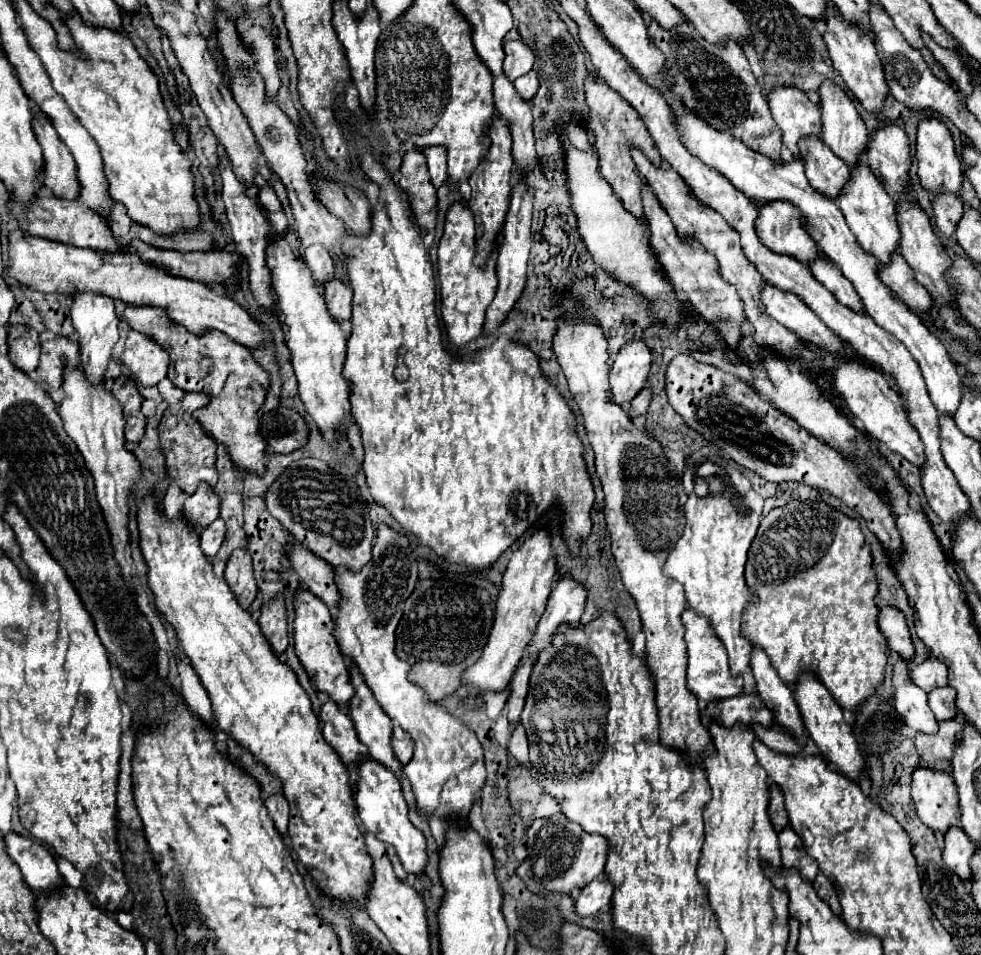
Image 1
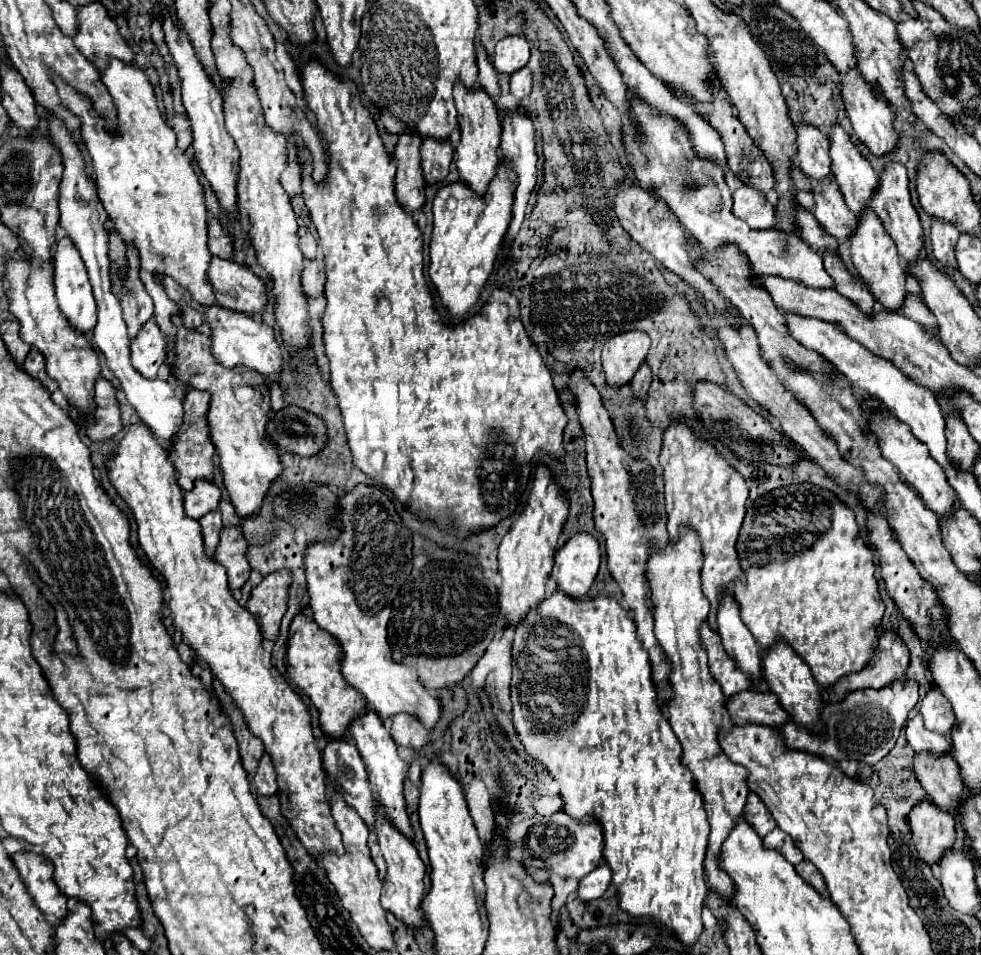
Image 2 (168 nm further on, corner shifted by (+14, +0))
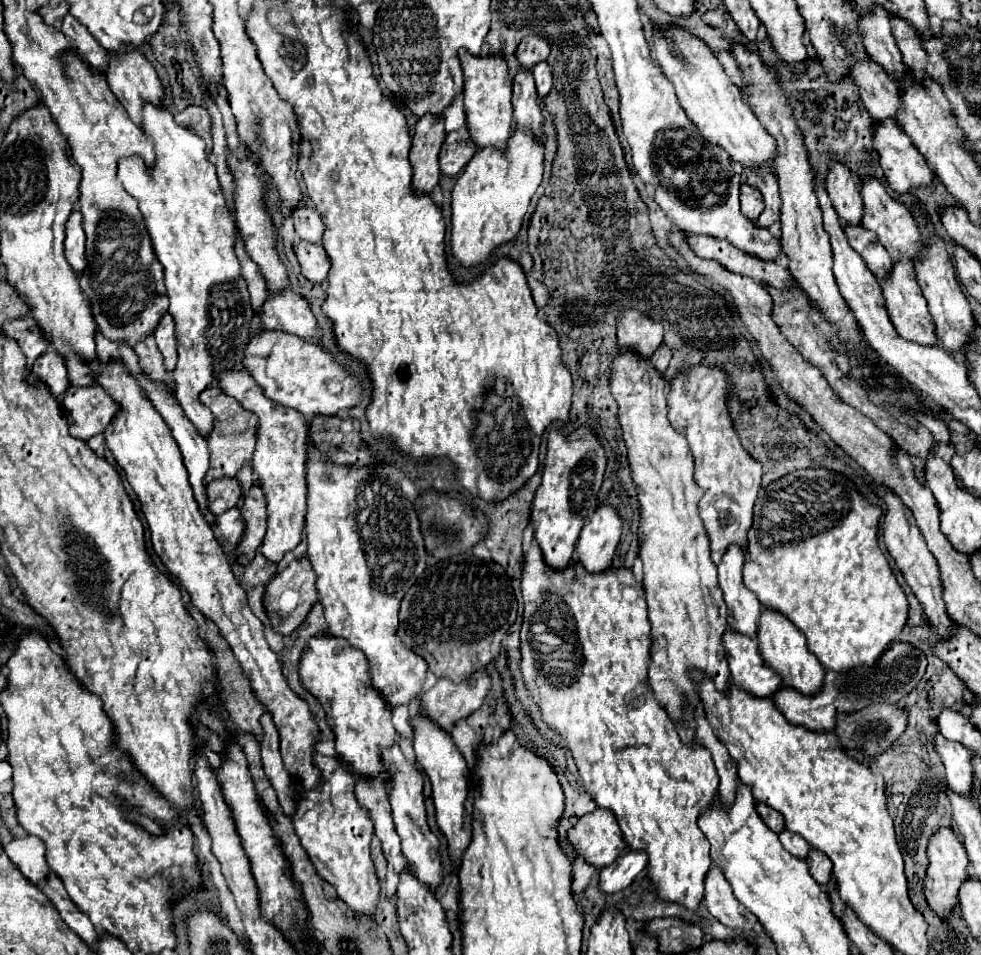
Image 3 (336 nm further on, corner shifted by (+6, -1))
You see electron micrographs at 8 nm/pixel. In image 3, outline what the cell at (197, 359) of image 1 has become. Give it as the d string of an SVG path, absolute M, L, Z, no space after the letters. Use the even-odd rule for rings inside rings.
M247 370L221 374L219 388L225 394L237 398L243 408L251 410L259 418L257 448L251 460L251 468L263 484L263 492L267 496L267 512L269 512L269 526L263 538L261 552L269 562L279 564L281 558L287 552L291 552L301 542L303 536L305 498L307 498L307 484L305 484L307 424L297 410L265 398L261 386L253 380L253 376L249 376Z

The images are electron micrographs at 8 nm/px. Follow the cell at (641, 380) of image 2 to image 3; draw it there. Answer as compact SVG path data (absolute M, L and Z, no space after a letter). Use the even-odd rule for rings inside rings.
M661 344L661 346L653 352L653 356L651 356L649 360L653 362L653 366L655 366L659 372L665 372L665 370L667 370L667 364L669 364L669 360L671 360L671 350L669 350L669 346L667 346L667 344Z

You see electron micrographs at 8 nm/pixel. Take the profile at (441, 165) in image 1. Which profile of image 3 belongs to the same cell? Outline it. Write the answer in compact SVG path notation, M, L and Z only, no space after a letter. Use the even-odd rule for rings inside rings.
M461 126L457 132L449 132L443 142L441 156L439 156L441 172L447 176L461 174L475 152L477 152L477 146L473 144L469 136L467 126Z

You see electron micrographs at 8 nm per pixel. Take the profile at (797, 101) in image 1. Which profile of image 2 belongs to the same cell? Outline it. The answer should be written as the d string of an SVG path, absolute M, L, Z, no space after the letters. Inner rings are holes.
M805 121L795 123L793 127L797 131L797 155L793 159L793 167L813 179L827 177L831 173L827 133Z

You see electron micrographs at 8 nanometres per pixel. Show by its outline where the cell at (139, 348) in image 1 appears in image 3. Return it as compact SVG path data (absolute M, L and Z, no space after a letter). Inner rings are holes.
M165 314L161 324L157 326L155 332L155 342L165 358L165 366L169 372L173 372L175 364L177 364L177 338L175 338L175 324L173 324L173 316Z

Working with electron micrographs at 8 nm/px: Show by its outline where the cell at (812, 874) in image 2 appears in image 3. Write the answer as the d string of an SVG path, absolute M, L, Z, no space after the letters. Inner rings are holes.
M817 848L809 850L809 856L805 858L809 864L809 872L817 884L827 884L831 880L831 860Z

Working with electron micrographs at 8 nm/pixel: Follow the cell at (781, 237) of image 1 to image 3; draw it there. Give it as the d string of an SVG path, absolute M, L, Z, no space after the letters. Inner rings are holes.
M741 184L741 212L749 220L757 220L757 216L763 212L763 196L749 184Z

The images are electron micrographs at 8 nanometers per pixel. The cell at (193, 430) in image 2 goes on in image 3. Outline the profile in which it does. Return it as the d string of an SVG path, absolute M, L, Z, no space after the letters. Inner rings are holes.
M211 386L201 394L201 402L205 406L211 408L211 412L215 414L215 430L211 434L211 438L207 440L209 450L211 450L211 468L207 472L207 482L213 478L223 478L223 476L235 476L237 470L251 460L253 452L255 452L255 434L257 434L257 418L251 416L249 410L245 410L235 398L227 396L225 392L221 392L221 388Z

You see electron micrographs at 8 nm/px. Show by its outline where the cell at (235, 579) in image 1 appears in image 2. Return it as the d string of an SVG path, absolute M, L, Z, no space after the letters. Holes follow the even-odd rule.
M239 525L225 527L221 531L221 539L215 549L213 559L227 569L231 591L241 589L249 579L251 567L245 559L245 551L247 551L247 541L241 533L241 527Z

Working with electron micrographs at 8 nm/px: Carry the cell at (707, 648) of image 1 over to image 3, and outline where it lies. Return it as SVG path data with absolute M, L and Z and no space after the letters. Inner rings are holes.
M729 630L723 642L729 654L731 678L737 686L759 698L773 696L781 688L781 676L765 664L753 638Z

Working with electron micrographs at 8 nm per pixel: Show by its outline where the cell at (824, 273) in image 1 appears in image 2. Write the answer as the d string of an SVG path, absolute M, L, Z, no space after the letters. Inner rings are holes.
M631 101L631 115L635 117L637 127L633 127L631 135L623 133L623 141L631 167L635 169L637 183L643 189L653 189L659 197L663 197L675 217L705 247L705 251L713 251L723 243L735 243L747 255L751 267L759 275L779 275L783 279L805 283L805 287L833 289L833 279L825 271L821 255L811 251L797 235L787 235L779 229L753 231L747 227L747 223L733 215L731 193L723 171L711 161L703 161L693 153L687 141L687 131L681 123L669 115L659 115L641 101Z

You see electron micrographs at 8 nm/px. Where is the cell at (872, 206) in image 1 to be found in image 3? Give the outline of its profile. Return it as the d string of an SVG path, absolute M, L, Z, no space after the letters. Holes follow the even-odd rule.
M897 260L893 266L893 272L885 278L879 280L881 288L883 288L883 296L887 300L887 312L889 318L897 330L897 334L909 342L917 342L923 346L937 346L937 332L935 332L935 324L933 318L929 316L927 310L927 302L923 298L921 286L917 284L917 276L915 276L915 268L913 262L909 260Z

